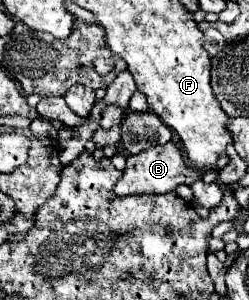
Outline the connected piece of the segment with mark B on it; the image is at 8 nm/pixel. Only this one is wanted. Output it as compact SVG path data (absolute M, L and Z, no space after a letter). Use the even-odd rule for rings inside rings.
M168 142L158 148L148 148L146 152L140 152L136 156L126 158L126 170L122 180L116 184L114 192L118 196L130 196L130 194L166 194L172 192L180 184L194 184L196 180L202 178L202 172L188 166L186 160L182 158L182 152L178 150L176 144Z

